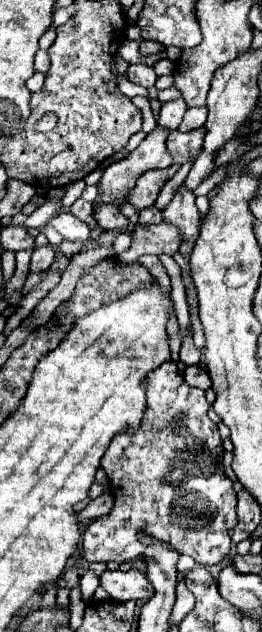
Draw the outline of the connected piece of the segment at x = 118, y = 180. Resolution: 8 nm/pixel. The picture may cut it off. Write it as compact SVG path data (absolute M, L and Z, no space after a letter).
M156 127L124 161L106 167L102 179L98 181L98 199L94 205L114 203L120 197L128 197L128 191L142 173L168 167L172 163L172 157L166 149L168 133L168 129Z

